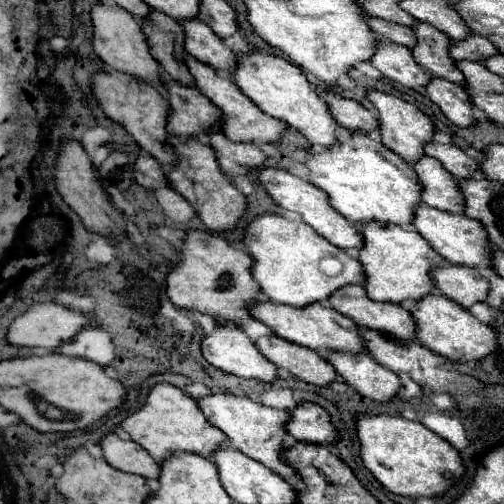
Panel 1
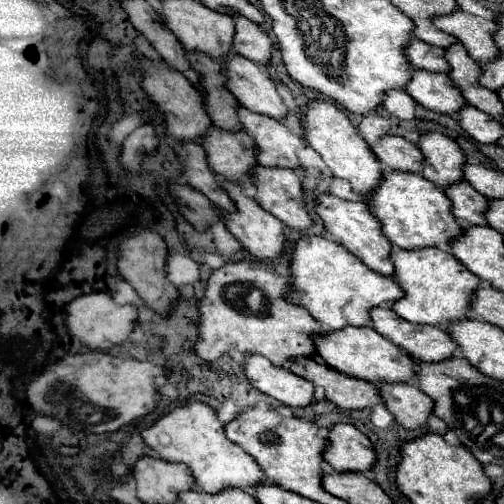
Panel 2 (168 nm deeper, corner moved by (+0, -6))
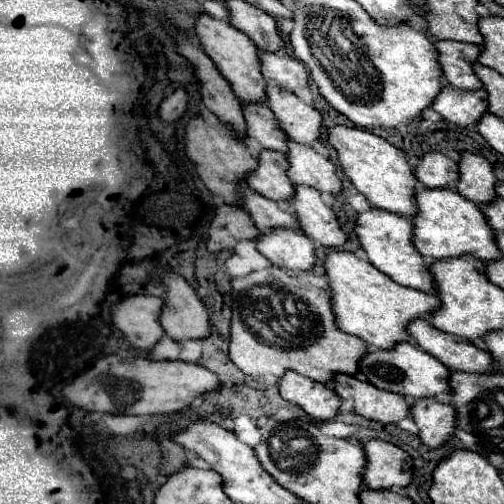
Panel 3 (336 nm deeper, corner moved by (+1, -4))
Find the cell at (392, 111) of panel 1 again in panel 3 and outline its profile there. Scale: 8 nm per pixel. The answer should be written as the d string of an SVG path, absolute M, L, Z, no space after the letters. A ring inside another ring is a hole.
M461 151L457 167L459 167L459 179L455 181L455 191L459 191L459 195L473 201L475 205L485 205L495 197L493 187L497 179L485 157Z

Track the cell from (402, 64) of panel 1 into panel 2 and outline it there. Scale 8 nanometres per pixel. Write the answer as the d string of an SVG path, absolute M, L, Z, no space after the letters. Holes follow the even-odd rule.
M424 69L412 71L412 79L410 79L406 91L424 109L430 109L430 111L442 113L442 115L454 115L466 105L462 91L456 87L456 83L452 83L452 79L448 75L430 73Z

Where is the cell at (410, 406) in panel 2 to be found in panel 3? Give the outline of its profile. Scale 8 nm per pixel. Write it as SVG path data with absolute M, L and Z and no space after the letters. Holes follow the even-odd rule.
M435 397L417 399L411 405L411 419L419 427L419 439L429 447L439 447L455 429L453 405Z

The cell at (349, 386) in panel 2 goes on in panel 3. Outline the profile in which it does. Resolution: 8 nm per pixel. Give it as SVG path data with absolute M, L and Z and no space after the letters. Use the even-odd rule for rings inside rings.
M339 373L331 379L331 387L335 393L339 393L341 399L351 399L355 413L367 419L379 423L395 423L409 415L409 403L405 397L375 389L375 385L357 377Z

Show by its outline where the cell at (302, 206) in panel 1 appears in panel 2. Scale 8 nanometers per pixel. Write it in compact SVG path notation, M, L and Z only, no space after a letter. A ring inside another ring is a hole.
M322 195L320 205L318 205L318 215L326 223L326 229L336 239L340 239L342 245L350 253L354 253L358 259L362 259L372 271L382 273L386 277L394 275L394 267L392 267L392 259L390 259L392 243L388 241L388 237L380 229L380 221L376 219L376 215L372 215L370 207L364 201L344 201L344 199L334 197L334 195Z

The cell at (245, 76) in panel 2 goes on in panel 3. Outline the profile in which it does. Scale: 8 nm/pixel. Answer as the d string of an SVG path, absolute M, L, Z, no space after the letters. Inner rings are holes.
M267 83L267 107L275 113L279 127L299 143L311 145L323 133L321 113L303 101L299 101L291 91L279 89L275 83Z

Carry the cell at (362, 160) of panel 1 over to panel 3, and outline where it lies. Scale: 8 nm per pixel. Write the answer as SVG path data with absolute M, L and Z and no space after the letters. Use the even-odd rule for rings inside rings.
M419 187L415 193L417 213L411 217L413 221L413 247L427 259L447 259L459 255L471 255L481 261L503 257L495 245L493 231L489 229L479 207L465 197L461 197L453 189L427 189Z

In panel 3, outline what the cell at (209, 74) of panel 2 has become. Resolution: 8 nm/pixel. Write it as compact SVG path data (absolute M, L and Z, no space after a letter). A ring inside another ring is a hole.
M243 103L243 117L247 123L247 137L255 139L261 147L287 153L287 135L275 123L275 115L265 103Z

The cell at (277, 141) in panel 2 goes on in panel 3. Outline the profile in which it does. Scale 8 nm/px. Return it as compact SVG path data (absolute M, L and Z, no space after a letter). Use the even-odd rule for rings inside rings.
M287 139L287 147L287 177L291 183L311 185L313 189L329 195L341 191L341 181L335 175L335 165L327 157L317 153L313 147L295 143L291 139Z

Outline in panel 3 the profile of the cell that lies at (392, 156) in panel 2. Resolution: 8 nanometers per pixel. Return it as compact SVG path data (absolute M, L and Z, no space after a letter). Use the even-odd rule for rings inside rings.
M437 151L421 155L413 167L413 175L425 187L451 187L459 177L457 163Z

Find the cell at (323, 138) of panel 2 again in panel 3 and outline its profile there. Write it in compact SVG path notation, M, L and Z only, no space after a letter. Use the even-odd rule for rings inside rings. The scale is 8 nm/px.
M333 125L325 129L327 133L327 145L331 145L337 151L337 159L341 163L343 173L353 183L353 187L367 197L367 201L377 207L399 215L415 215L415 179L411 177L411 167L405 161L405 153L385 139L369 133L367 129L357 127L343 127Z

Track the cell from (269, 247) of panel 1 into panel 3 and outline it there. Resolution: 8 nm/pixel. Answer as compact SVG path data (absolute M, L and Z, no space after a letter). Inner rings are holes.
M329 251L323 269L331 289L331 313L335 325L345 333L363 339L373 349L391 349L395 341L409 341L405 331L407 323L439 307L439 299L433 293L403 287L375 269L367 259L359 259L349 251Z

